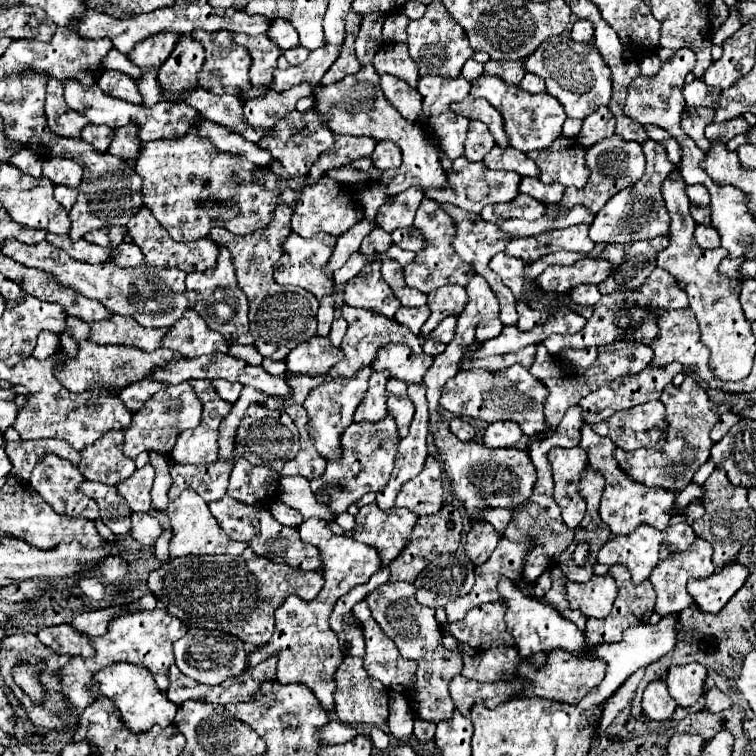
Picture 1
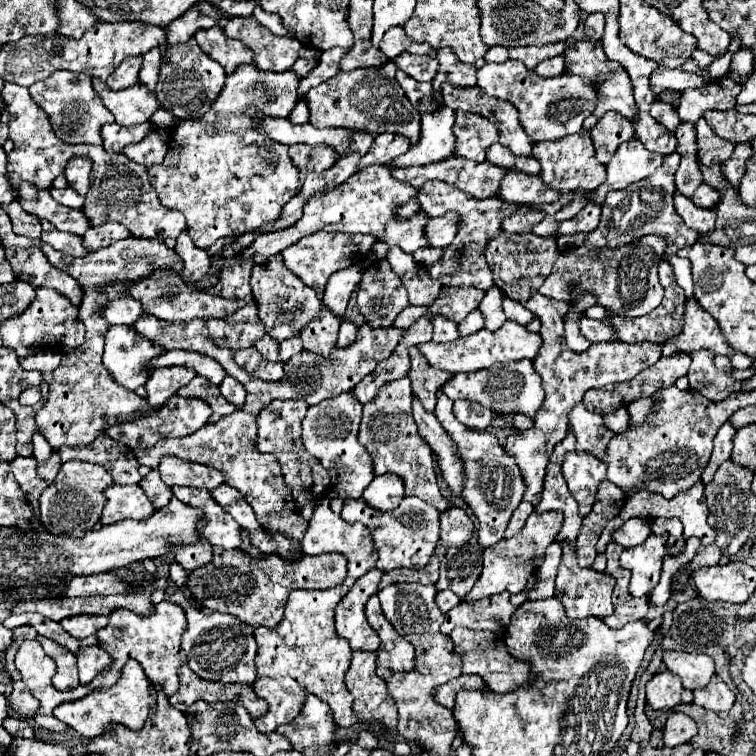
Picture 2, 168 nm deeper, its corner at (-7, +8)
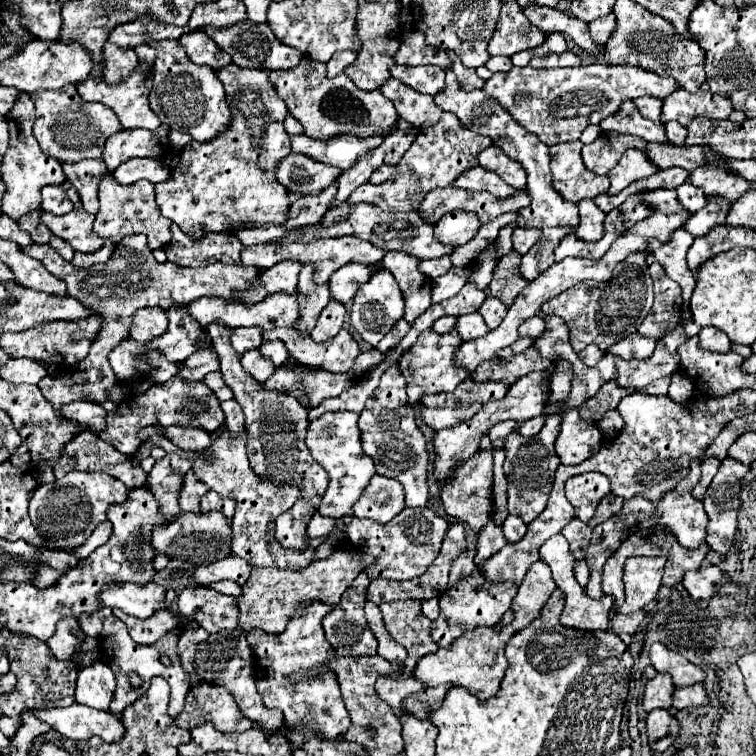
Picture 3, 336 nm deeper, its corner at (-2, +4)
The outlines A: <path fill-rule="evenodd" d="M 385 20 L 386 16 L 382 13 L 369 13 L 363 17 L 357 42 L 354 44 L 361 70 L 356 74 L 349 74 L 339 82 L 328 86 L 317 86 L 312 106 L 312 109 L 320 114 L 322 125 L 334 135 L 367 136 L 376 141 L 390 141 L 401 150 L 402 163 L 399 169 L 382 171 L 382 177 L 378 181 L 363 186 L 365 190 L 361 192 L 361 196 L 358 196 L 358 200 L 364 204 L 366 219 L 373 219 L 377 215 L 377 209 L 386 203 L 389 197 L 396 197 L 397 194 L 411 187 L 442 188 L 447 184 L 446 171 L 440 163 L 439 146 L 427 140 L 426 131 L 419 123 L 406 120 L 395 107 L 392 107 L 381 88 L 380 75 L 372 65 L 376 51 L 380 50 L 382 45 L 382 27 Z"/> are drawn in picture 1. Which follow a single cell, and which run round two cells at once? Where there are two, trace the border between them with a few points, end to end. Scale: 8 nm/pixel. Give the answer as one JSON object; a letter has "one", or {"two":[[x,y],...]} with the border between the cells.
{"A":"one"}

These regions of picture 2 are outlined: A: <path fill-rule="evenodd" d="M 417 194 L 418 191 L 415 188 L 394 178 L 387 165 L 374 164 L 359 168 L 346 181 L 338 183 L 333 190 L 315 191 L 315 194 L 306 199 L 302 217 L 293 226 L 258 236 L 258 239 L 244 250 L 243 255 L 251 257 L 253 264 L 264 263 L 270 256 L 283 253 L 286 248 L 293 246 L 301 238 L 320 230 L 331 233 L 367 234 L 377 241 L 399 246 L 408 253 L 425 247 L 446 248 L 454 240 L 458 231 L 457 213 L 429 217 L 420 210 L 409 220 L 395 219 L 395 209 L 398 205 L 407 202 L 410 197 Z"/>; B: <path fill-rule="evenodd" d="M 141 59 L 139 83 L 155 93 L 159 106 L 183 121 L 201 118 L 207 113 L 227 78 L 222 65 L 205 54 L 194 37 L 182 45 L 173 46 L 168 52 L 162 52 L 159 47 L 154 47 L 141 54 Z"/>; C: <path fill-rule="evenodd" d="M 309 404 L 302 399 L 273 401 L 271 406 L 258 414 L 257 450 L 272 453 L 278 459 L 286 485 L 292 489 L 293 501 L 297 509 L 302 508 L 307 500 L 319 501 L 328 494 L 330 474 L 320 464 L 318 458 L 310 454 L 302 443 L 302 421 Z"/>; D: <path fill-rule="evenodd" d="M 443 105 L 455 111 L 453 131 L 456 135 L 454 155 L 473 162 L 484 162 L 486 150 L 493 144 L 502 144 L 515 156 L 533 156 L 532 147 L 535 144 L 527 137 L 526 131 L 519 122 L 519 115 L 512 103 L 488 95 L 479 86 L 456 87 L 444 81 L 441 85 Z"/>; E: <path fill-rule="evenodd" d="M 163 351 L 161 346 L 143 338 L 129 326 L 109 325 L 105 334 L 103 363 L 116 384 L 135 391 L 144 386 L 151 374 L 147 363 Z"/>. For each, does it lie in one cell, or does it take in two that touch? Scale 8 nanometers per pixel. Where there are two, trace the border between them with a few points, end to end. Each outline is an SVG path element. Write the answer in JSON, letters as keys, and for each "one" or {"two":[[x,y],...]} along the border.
{"A":{"two":[[429,217],[422,226],[422,233],[427,246]]},"B":{"two":[[163,52],[158,72],[155,92]]},"C":"one","D":{"two":[[454,110],[460,109],[467,112],[480,113],[489,119],[497,128],[499,142]]},"E":"one"}

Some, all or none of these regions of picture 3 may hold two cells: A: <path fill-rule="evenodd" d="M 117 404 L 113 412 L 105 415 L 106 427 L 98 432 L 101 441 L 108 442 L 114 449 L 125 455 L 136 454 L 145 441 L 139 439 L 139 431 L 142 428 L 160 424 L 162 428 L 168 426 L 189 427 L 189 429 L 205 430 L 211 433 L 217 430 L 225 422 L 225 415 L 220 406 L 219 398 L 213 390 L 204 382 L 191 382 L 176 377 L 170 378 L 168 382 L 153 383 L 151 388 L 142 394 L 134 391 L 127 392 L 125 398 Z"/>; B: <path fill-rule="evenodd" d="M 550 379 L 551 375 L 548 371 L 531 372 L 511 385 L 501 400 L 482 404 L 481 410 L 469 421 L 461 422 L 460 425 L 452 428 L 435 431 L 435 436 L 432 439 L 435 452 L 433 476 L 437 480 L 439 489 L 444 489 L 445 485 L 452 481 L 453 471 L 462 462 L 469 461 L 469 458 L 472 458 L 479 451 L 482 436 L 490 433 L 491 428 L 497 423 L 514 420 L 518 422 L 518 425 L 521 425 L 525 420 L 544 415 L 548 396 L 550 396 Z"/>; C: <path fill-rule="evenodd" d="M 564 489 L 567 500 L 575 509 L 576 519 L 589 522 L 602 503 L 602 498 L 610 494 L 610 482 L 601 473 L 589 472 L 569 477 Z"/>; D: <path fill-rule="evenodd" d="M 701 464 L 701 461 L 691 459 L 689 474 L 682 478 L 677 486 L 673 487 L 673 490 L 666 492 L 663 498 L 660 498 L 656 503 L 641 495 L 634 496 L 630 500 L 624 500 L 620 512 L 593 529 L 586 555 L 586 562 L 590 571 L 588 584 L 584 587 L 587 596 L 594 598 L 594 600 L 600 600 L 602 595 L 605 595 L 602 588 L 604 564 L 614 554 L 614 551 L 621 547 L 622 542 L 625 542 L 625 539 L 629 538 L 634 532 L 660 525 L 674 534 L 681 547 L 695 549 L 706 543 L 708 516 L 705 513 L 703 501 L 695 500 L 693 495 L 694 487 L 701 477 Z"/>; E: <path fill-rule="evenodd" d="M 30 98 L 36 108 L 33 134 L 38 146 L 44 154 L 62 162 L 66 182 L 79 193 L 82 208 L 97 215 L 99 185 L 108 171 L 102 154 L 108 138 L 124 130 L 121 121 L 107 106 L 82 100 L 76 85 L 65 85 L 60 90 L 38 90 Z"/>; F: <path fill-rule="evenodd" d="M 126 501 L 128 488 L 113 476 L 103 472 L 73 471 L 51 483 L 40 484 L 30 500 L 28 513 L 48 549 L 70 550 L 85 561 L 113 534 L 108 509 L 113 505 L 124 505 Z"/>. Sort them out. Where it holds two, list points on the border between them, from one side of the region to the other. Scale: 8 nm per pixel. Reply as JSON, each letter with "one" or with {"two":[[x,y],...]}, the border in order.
{"A":"one","B":"one","C":"one","D":"one","E":{"two":[[101,159],[86,158],[79,161],[64,161],[62,163]]},"F":{"two":[[107,520],[103,521],[80,545],[70,550]]}}

